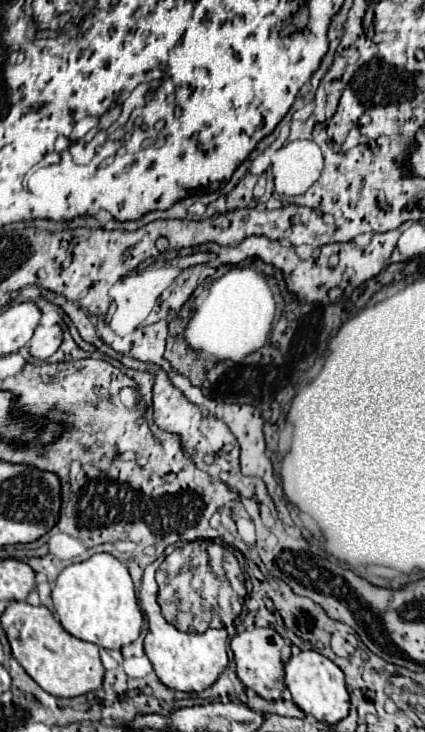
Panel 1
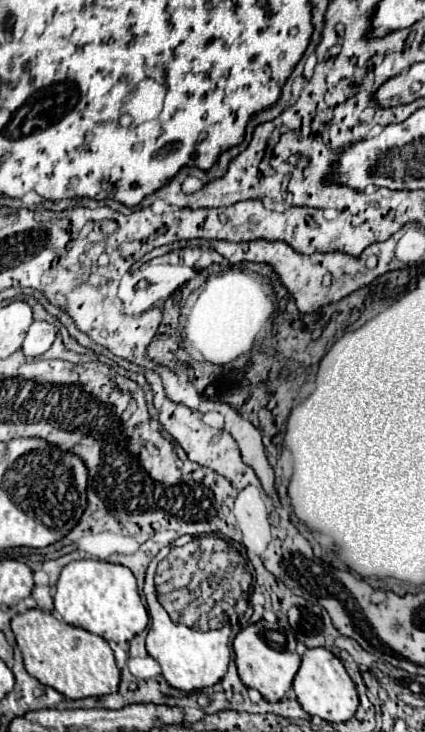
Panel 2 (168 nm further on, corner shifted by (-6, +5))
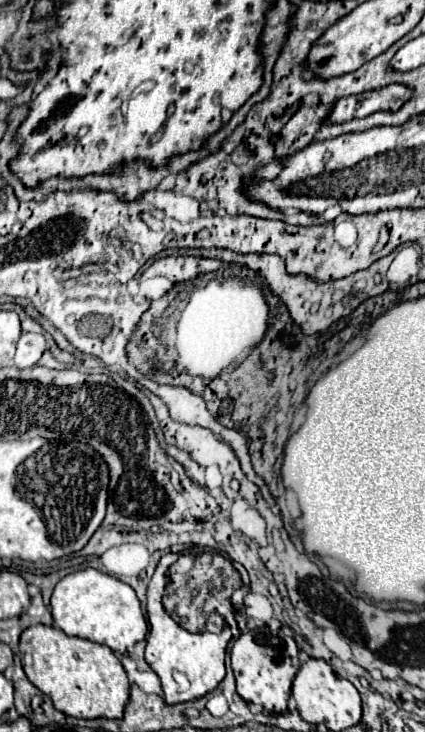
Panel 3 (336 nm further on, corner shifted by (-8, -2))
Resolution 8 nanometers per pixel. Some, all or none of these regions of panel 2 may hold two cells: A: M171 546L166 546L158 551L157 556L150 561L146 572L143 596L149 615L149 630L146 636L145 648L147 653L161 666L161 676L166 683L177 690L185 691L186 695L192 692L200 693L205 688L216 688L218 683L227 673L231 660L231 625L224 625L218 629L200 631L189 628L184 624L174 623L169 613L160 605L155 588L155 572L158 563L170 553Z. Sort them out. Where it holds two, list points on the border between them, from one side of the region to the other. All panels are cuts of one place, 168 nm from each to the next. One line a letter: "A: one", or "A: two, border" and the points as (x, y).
A: one

